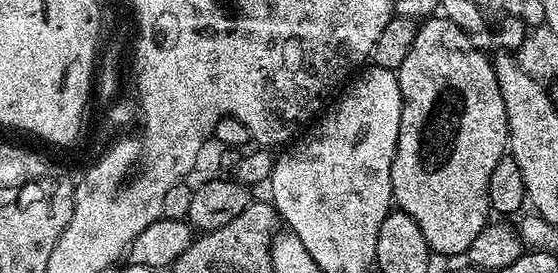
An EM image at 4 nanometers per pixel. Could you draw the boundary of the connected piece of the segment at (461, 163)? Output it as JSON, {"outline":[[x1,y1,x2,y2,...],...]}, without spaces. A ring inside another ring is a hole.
{"outline":[[430,16,417,27,417,35,410,50,406,54,397,71,399,80,399,92,401,93,401,123,399,124,399,140,397,151,391,164,391,188,393,189,393,201,396,209,407,212,415,224,423,231,430,251,437,254,461,254,464,255,471,248,471,240,483,232,483,228,490,221,491,211,489,208,489,197,487,196,487,184,491,181,491,172,499,160,506,157,509,145,509,121,503,104,503,96,499,88,499,80,493,71,493,64,490,55,484,54,472,37,464,33,451,19,444,16]]}

